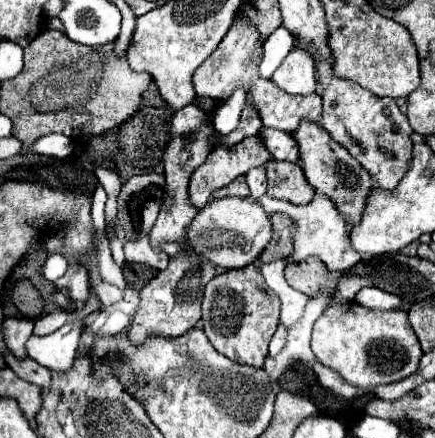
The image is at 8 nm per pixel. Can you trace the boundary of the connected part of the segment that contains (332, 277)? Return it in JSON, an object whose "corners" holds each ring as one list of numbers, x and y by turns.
{"corners":[[309,257,299,263,289,263,285,269,285,279,291,287,305,293,307,297,317,297,323,289,329,297,337,291,337,281,343,273,329,273,319,257]]}

